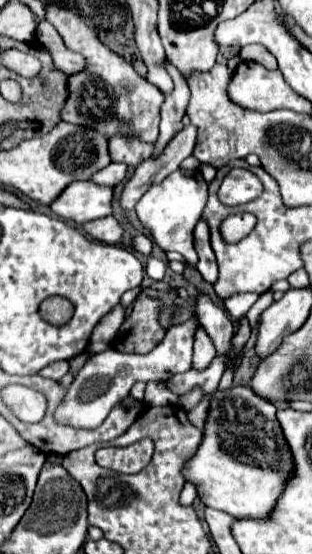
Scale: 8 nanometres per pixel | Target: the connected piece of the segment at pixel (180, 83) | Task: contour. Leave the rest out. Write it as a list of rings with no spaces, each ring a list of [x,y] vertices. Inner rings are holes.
[[[167,63],[167,69],[173,77],[173,83],[175,83],[175,89],[169,97],[165,97],[165,103],[161,107],[161,133],[159,133],[159,139],[154,144],[154,151],[152,158],[158,158],[165,149],[165,145],[183,129],[183,115],[185,115],[185,107],[189,103],[189,87],[187,83],[183,81],[183,77],[177,73],[177,69],[173,69],[171,63]]]

